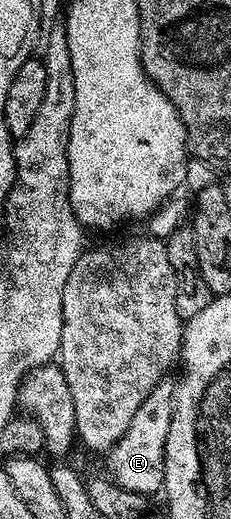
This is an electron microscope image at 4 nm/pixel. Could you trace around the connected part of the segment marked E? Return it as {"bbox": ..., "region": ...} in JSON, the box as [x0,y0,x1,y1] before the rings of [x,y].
{"bbox":[106,377,176,496],"region":[[[164,377],[154,388],[154,392],[150,392],[150,396],[146,396],[146,400],[142,400],[142,405],[138,407],[138,412],[134,412],[134,417],[130,420],[130,428],[126,428],[122,440],[118,440],[118,444],[108,451],[106,455],[106,461],[108,461],[107,477],[118,483],[122,488],[145,496],[161,493],[164,485],[164,449],[166,448],[166,435],[170,432],[172,395],[175,393],[176,382],[171,377]]]}

